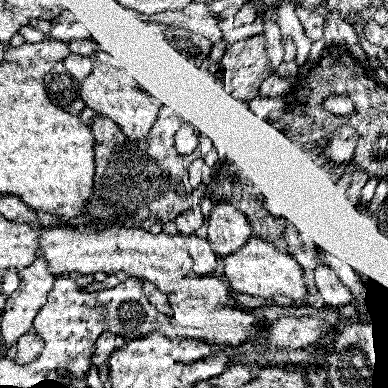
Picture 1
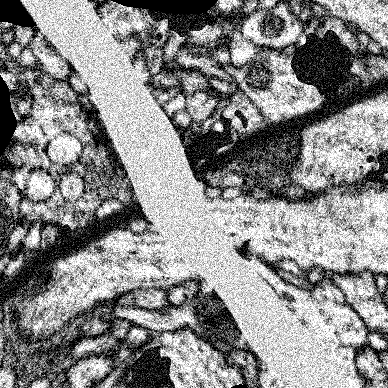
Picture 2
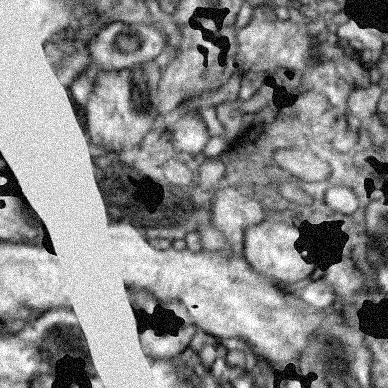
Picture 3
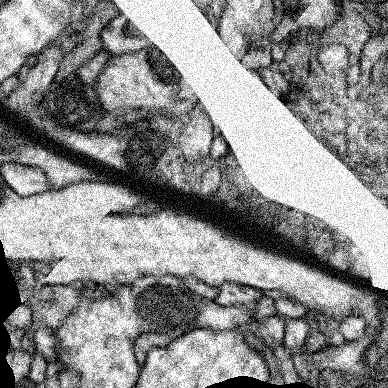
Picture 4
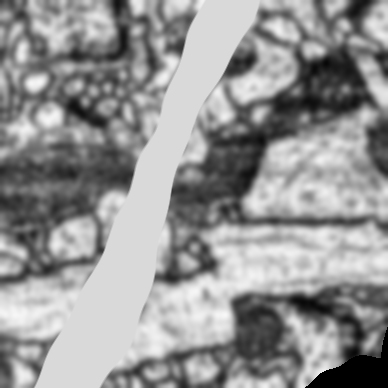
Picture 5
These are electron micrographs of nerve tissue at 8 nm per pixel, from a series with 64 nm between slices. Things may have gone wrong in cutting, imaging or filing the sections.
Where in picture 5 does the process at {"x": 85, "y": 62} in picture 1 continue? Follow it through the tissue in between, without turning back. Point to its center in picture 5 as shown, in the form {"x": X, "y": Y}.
{"x": 312, "y": 51}

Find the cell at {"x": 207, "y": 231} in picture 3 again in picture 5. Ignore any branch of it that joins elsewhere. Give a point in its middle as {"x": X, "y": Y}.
{"x": 185, "y": 262}

